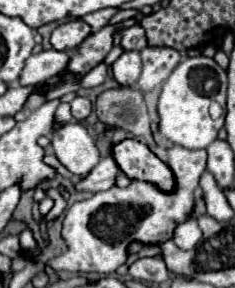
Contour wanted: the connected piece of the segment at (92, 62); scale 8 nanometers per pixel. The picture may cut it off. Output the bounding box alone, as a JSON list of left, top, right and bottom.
[66,18,136,78]

